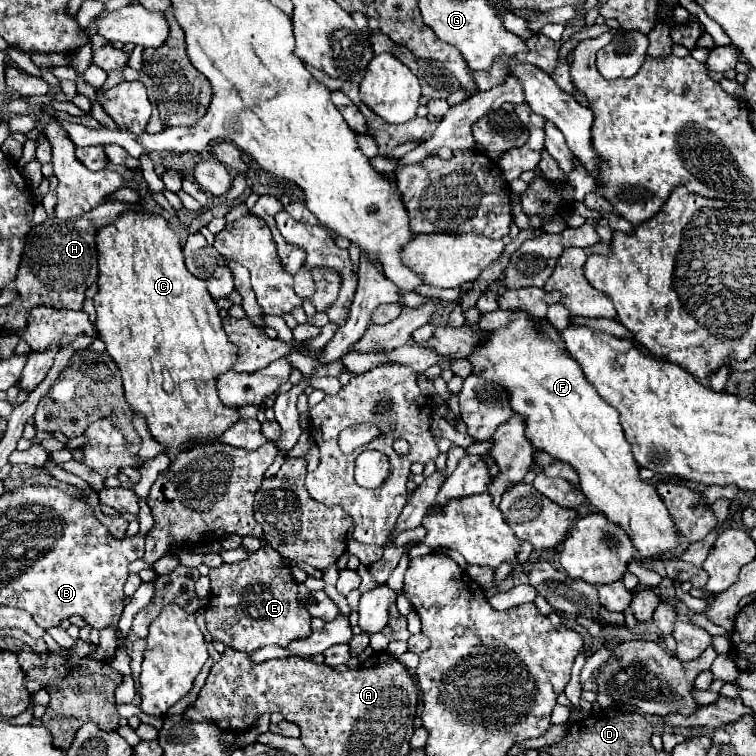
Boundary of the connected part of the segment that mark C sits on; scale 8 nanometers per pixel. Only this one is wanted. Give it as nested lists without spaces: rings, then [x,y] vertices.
[[[121,214],[121,218],[117,218],[115,224],[109,224],[105,228],[101,228],[101,232],[97,232],[97,252],[99,252],[99,292],[93,300],[95,310],[97,310],[97,322],[95,328],[99,332],[99,338],[105,342],[107,346],[107,354],[117,362],[117,366],[121,368],[121,376],[123,376],[123,386],[125,386],[125,400],[127,404],[135,410],[141,412],[145,416],[147,422],[147,430],[151,432],[151,436],[165,448],[177,448],[177,450],[193,450],[197,446],[207,446],[207,444],[215,444],[217,438],[229,430],[235,422],[241,420],[241,416],[237,414],[237,406],[225,406],[219,396],[217,396],[217,378],[229,370],[233,370],[235,362],[237,362],[237,346],[229,342],[227,332],[223,330],[223,320],[219,316],[219,308],[215,304],[215,300],[211,298],[211,294],[207,292],[205,282],[201,282],[199,278],[195,278],[183,262],[183,252],[181,252],[181,244],[179,238],[175,236],[175,232],[167,226],[167,220],[159,214]]]

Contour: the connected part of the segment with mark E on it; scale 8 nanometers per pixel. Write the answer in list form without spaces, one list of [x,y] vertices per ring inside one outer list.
[[[271,546],[261,548],[255,552],[249,560],[237,562],[237,564],[221,564],[219,568],[213,568],[209,572],[211,578],[211,602],[205,608],[205,618],[207,618],[207,630],[215,640],[221,640],[241,652],[255,652],[263,646],[269,644],[279,644],[287,646],[293,640],[307,638],[311,634],[311,614],[301,606],[297,598],[297,582],[291,576],[289,566],[279,558],[279,552],[273,554]]]

